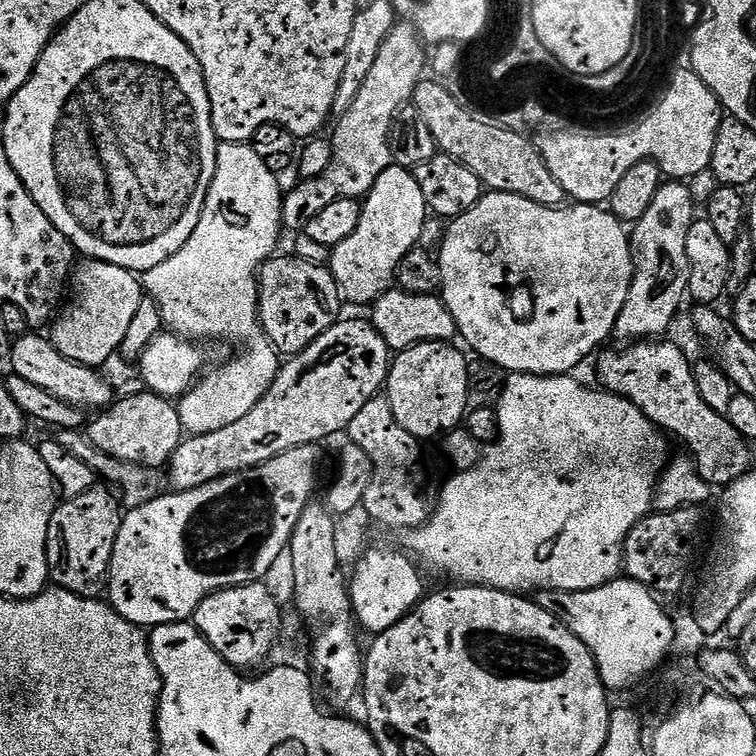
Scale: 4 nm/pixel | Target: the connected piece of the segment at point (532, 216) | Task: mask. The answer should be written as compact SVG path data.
M493 191L481 195L479 202L473 208L455 217L447 225L444 241L438 249L438 259L442 270L439 295L454 318L459 339L461 341L464 339L473 348L471 351L475 355L494 362L508 374L529 372L535 376L562 376L575 373L577 371L575 368L592 351L595 353L604 346L599 344L606 343L608 336L610 340L615 333L618 314L622 314L622 306L626 306L626 294L630 294L630 282L634 274L629 229L618 217L613 216L607 207L572 202L567 206L551 208L542 206L538 202L530 202L530 198L522 198L518 194Z

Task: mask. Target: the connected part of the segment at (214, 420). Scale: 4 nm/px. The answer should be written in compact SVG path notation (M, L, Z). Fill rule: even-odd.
M251 143L220 144L216 149L214 182L210 182L208 202L202 210L200 224L194 226L194 234L186 238L186 246L182 246L182 250L178 250L169 260L154 266L142 276L147 295L162 310L164 327L169 333L193 342L229 340L232 344L241 344L244 347L244 352L238 353L232 364L218 369L217 372L209 371L203 379L192 385L188 395L179 397L180 421L185 433L193 436L222 430L222 426L230 426L230 422L246 418L246 414L250 414L250 410L254 410L254 406L266 394L282 367L282 360L275 346L269 342L264 329L260 327L258 279L261 266L267 260L273 259L277 251L276 243L280 240L280 232L282 233L284 198L282 187L280 188L276 180L279 180L277 173L266 170L262 158L254 154Z

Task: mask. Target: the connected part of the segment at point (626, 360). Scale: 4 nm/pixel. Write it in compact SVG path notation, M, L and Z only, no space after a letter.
M632 342L627 346L616 346L620 348L614 349L613 352L601 351L600 361L596 364L596 372L604 383L601 385L614 395L626 398L631 404L638 406L638 410L642 410L642 414L646 414L646 418L650 418L650 422L657 428L668 434L673 432L689 448L687 451L695 461L697 472L706 483L727 486L749 471L749 441L740 436L724 414L715 413L702 400L692 373L693 361L684 357L684 352L678 345L660 343L664 342Z

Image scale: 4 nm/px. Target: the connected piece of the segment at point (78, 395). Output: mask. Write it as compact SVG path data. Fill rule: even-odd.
M25 334L11 345L11 371L17 376L26 378L26 382L34 382L34 386L42 386L46 394L54 394L54 398L62 398L75 408L85 410L103 410L113 403L112 388L99 376L95 367L87 364L76 364L68 360L52 345L51 339L39 340L39 335Z

